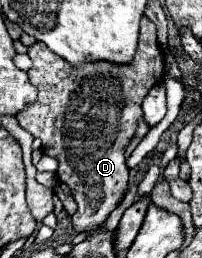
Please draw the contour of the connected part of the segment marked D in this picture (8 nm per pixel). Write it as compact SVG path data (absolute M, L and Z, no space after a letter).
M142 16L142 26L140 26L140 40L138 40L138 52L130 64L118 64L114 66L112 62L84 62L80 66L64 64L64 58L56 56L54 52L48 52L46 44L34 42L28 46L28 56L32 60L32 68L28 70L30 82L38 88L38 98L36 104L30 104L22 112L18 112L18 122L24 130L28 130L34 138L42 140L42 152L58 160L58 170L56 178L58 182L64 182L76 204L78 210L72 216L74 232L86 232L98 228L108 214L118 206L122 200L126 188L128 188L128 166L126 166L126 156L124 150L130 144L138 120L142 118L142 100L150 92L152 86L160 84L164 80L164 50L158 44L156 38L156 24Z

